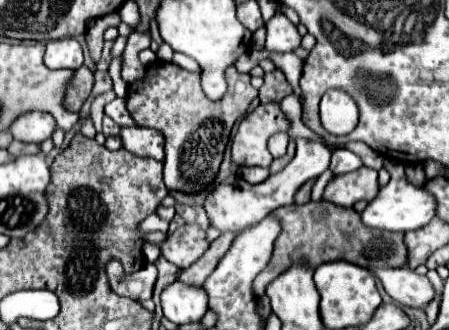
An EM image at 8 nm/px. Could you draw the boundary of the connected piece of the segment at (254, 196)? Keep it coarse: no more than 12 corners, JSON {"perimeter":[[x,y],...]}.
{"perimeter":[[298,138],[296,156],[260,184],[228,178],[206,198],[210,224],[244,232],[292,204],[330,166],[324,144]]}

